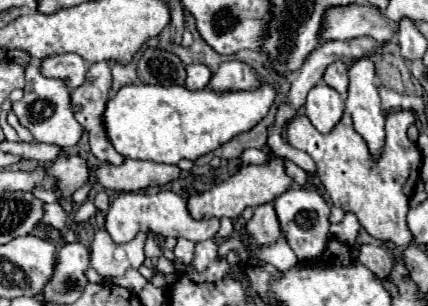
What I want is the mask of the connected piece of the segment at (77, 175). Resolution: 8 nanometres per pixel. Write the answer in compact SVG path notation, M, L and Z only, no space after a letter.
M60 154L50 168L50 174L58 180L56 184L58 196L64 196L70 200L72 192L88 180L90 168L88 168L88 162L78 154Z

